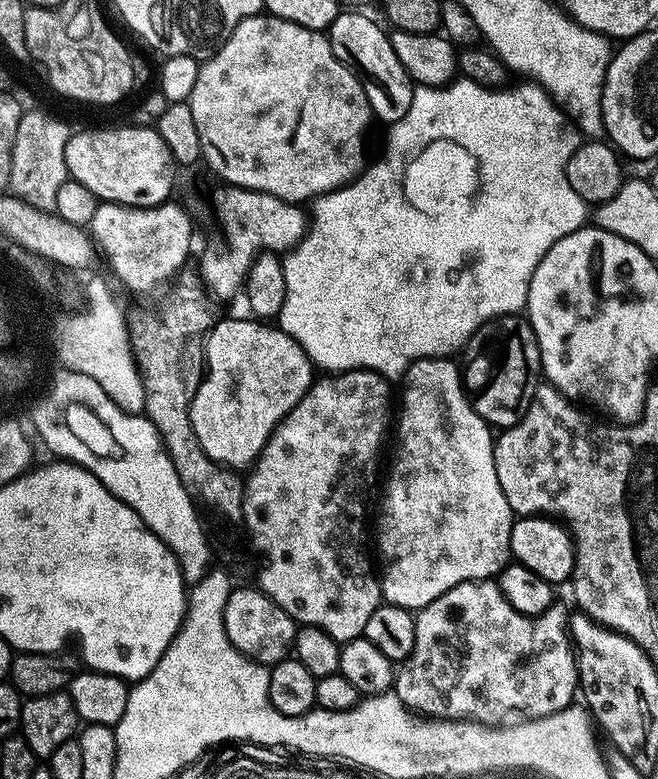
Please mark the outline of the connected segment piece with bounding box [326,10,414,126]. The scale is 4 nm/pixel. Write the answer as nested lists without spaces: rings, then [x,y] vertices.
[[[348,10],[340,11],[338,18],[334,18],[332,25],[326,29],[326,35],[338,62],[345,64],[358,78],[362,90],[366,90],[366,98],[372,107],[373,117],[377,121],[385,120],[385,125],[388,126],[398,122],[398,118],[402,118],[406,114],[406,110],[410,110],[414,82],[406,74],[406,66],[402,66],[402,62],[398,62],[398,54],[394,54],[391,35],[387,31],[384,33],[380,29],[379,22],[371,20],[366,13],[348,12]]]

